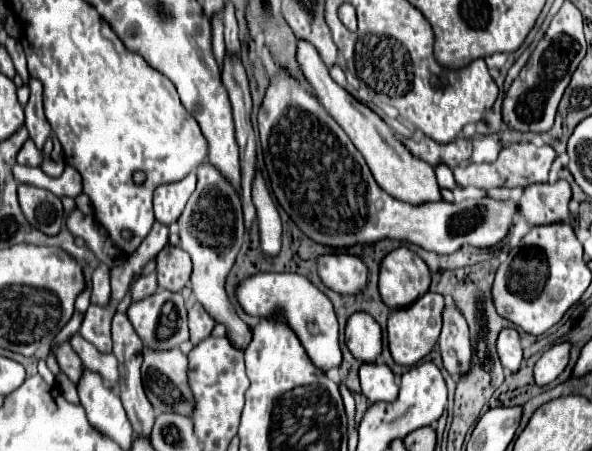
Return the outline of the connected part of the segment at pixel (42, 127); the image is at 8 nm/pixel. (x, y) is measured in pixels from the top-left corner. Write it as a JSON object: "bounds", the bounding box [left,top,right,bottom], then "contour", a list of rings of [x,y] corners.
{"bounds":[24,77,50,149],"contour":[[[30,77],[28,87],[30,87],[30,99],[24,107],[24,115],[26,115],[24,125],[30,131],[30,139],[42,149],[44,141],[50,135],[50,123],[48,123],[48,119],[44,115],[44,107],[42,107],[42,83],[38,79]]]}

